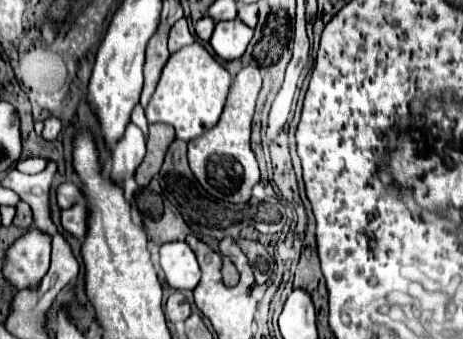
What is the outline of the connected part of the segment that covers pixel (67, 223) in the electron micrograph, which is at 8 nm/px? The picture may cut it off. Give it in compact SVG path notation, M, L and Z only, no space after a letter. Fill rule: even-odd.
M76 203L68 209L62 209L60 211L60 223L62 223L64 231L68 231L72 237L82 241L86 235L86 205Z

